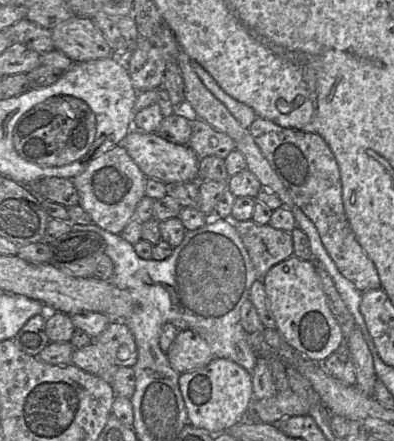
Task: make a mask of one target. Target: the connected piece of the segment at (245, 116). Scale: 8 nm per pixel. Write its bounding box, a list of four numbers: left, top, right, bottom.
[191,60,257,128]

